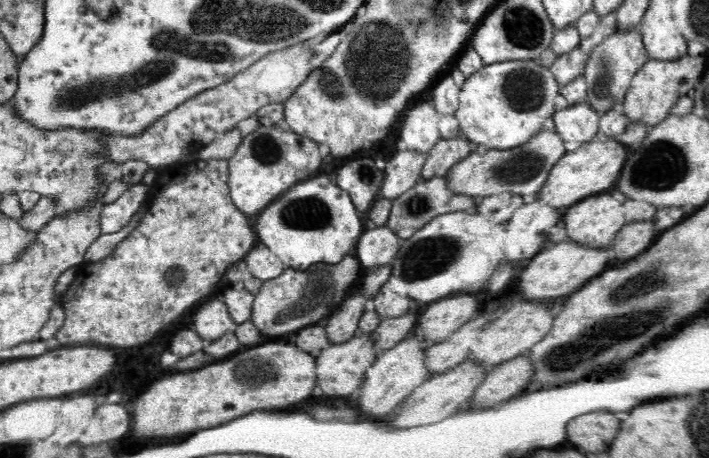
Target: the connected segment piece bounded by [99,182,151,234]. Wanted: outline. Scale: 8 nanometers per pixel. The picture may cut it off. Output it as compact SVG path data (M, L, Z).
M143 182L132 184L114 202L105 203L101 210L99 227L101 234L118 232L135 215L135 212L148 199L151 187Z

